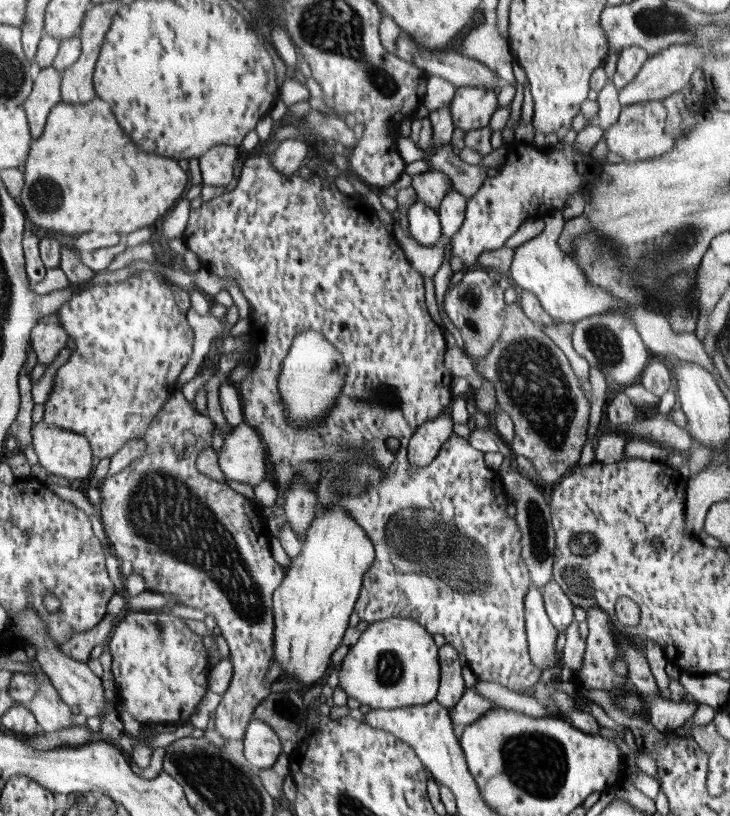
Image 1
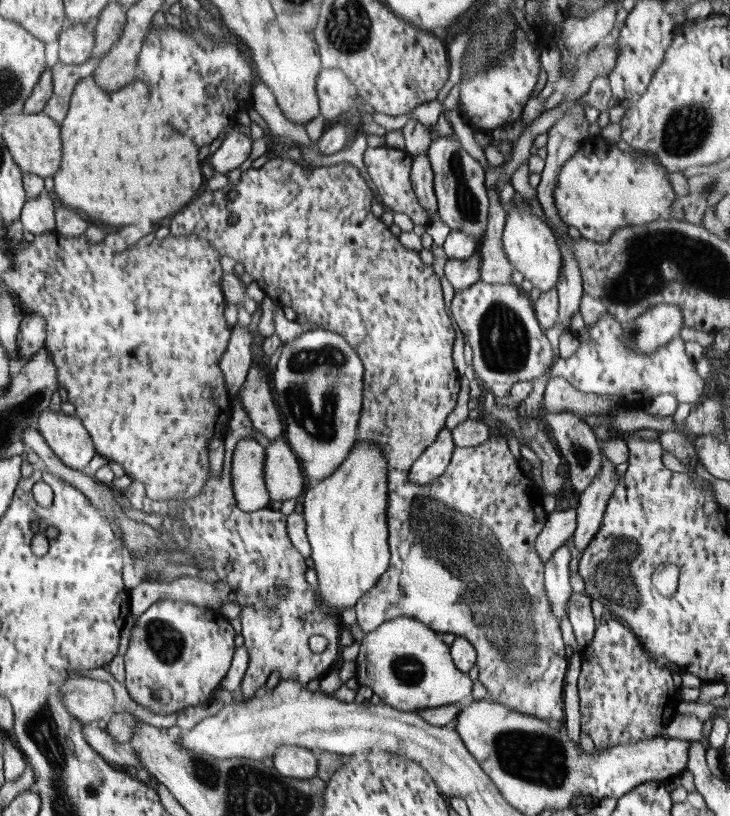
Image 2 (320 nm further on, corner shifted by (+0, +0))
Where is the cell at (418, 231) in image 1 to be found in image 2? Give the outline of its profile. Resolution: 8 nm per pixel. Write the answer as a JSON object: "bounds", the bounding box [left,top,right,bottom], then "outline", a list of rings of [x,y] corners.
{"bounds":[411,151,437,219],"outline":[[[427,151],[413,157],[411,183],[420,204],[433,219],[436,216],[437,198],[434,190],[434,171]]]}

